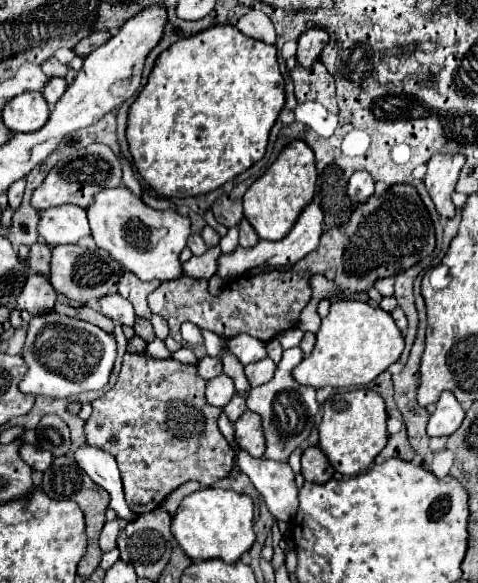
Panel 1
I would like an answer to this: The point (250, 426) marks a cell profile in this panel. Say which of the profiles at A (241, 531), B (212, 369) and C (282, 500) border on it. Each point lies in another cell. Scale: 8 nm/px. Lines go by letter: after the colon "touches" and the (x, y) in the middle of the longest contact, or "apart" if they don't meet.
A: apart
B: apart
C: touches (249, 454)

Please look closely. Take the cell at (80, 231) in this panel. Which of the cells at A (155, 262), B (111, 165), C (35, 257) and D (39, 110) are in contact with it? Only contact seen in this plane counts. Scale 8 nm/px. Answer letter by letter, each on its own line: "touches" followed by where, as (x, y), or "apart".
A: touches (88, 221)
B: touches (64, 204)
C: touches (46, 242)
D: apart

